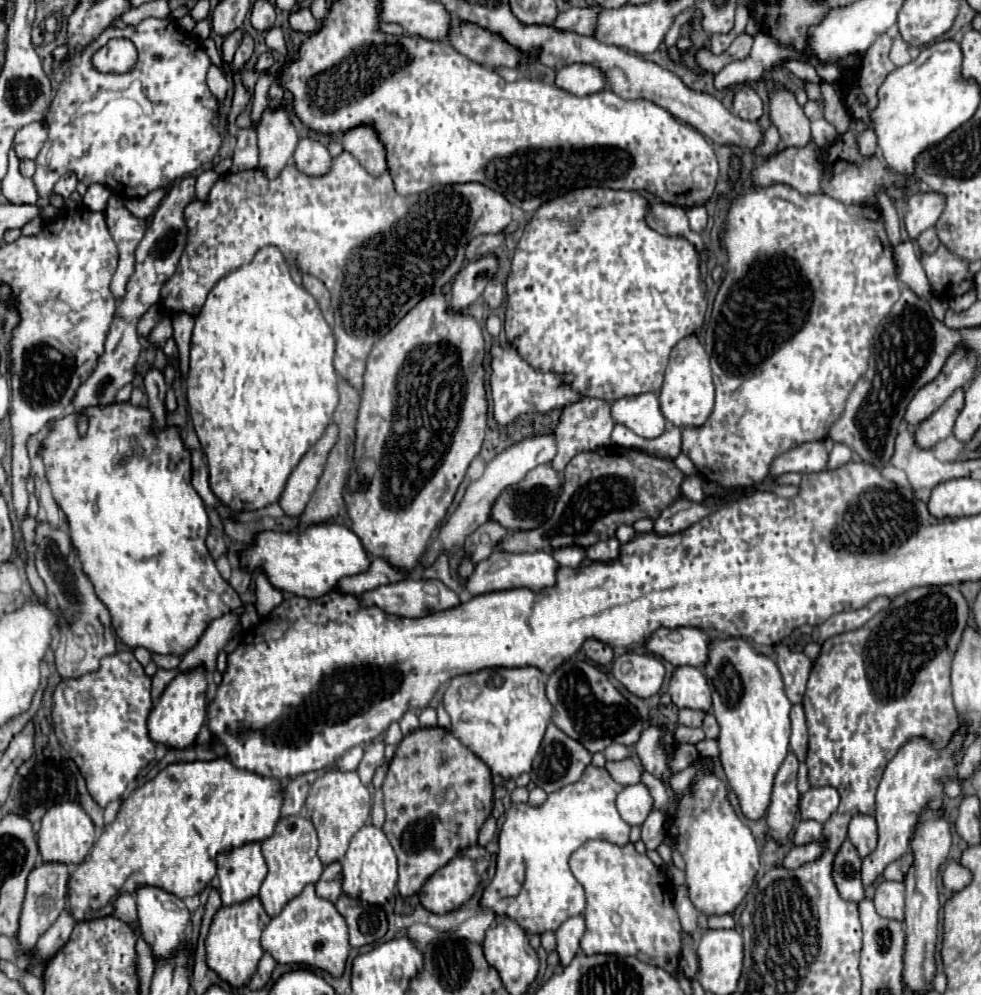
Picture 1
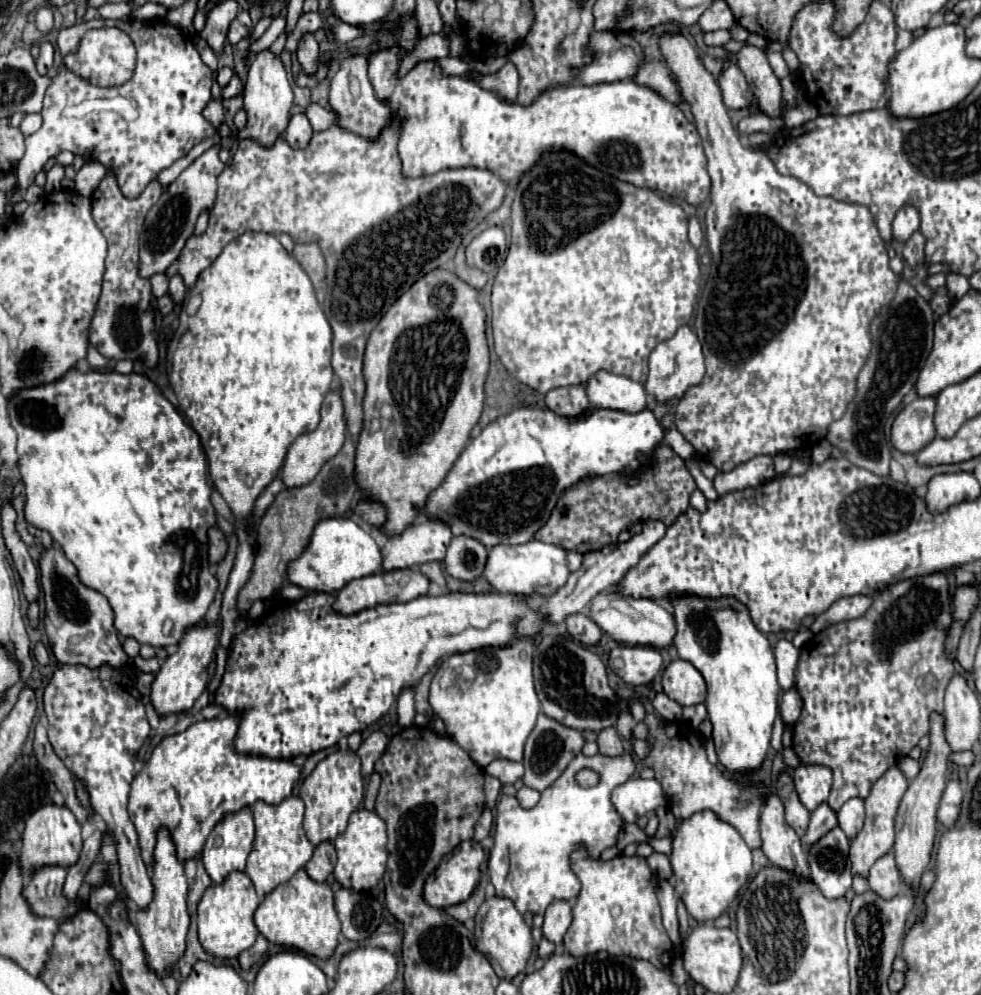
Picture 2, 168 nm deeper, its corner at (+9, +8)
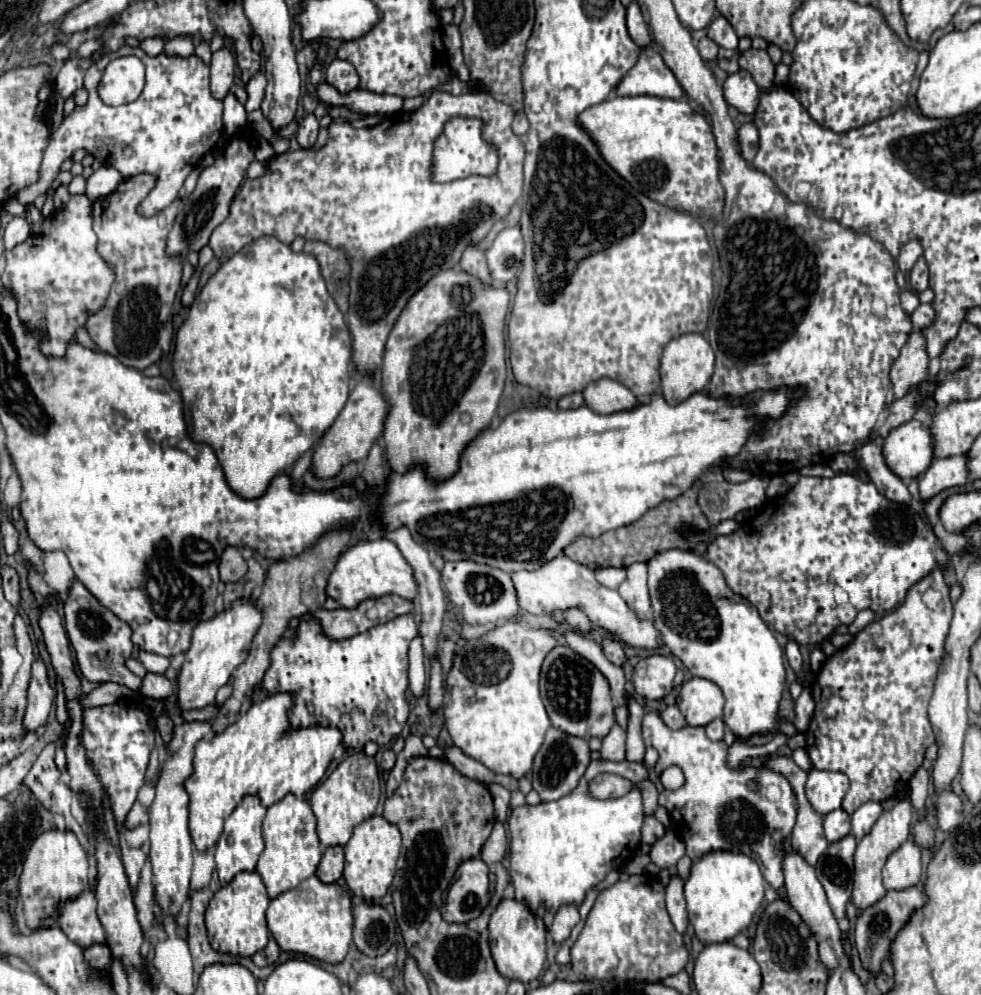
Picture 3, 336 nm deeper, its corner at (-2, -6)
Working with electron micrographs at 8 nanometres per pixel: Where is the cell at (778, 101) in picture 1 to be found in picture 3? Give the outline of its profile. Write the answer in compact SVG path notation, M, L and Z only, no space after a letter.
M750 48L746 52L742 52L740 56L740 68L742 70L748 70L754 78L754 82L758 84L758 88L764 92L764 90L770 90L774 86L774 64L768 56L766 50L756 50L756 48Z

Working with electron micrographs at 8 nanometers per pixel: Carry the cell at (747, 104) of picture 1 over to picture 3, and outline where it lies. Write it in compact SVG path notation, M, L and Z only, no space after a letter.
M746 70L730 74L724 82L724 98L742 114L754 114L760 102L760 88Z

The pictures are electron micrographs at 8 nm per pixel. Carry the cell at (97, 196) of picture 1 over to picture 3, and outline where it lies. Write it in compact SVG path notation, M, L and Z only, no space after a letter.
M102 166L98 168L86 184L86 196L88 200L96 202L100 198L106 198L108 194L112 194L116 190L116 186L122 182L122 174L112 168L112 166Z

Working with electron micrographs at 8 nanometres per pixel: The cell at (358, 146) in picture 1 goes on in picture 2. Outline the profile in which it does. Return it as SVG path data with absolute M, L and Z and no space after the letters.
M371 44L365 48L365 52L355 52L343 58L339 62L337 72L331 78L331 92L329 92L331 108L339 114L339 126L365 138L379 136L379 132L389 124L391 118L391 110L375 98L375 90L367 78L367 64L373 52L379 52L379 44Z

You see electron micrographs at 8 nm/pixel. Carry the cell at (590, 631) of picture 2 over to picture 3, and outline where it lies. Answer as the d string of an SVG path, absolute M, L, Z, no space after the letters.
M568 610L566 622L576 632L592 632L592 622L588 620L588 616L582 610Z

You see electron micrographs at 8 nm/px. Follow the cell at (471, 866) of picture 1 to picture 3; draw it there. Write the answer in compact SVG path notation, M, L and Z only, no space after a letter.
M470 858L460 864L458 874L442 904L442 918L466 924L478 918L490 902L488 866L482 858Z

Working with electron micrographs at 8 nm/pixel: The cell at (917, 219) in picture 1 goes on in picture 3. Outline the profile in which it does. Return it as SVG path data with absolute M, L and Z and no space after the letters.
M910 240L908 244L902 246L900 256L898 256L898 268L902 272L910 272L910 268L916 264L916 260L922 256L922 244L918 240Z

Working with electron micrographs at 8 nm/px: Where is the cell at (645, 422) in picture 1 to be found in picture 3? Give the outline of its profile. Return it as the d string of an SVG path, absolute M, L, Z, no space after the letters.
M600 378L600 382L590 382L584 388L584 400L590 410L598 414L614 414L622 410L632 410L640 404L640 400L620 382L612 382L610 378Z

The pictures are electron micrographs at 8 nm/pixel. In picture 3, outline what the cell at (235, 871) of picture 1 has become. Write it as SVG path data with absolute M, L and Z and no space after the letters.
M246 796L240 806L226 818L224 832L216 844L216 870L220 876L220 884L226 886L238 872L254 872L258 856L264 850L262 840L262 820L264 820L266 808L260 806L260 800L256 796Z

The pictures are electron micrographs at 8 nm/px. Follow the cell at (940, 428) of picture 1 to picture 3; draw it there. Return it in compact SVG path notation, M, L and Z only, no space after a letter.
M910 420L894 428L884 440L884 458L902 480L918 478L934 458L934 434L930 426Z

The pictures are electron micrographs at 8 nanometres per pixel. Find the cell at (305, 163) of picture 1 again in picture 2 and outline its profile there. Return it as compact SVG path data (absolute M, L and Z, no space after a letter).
M293 114L283 136L291 148L305 148L313 136L313 128L311 128L307 116L305 114Z

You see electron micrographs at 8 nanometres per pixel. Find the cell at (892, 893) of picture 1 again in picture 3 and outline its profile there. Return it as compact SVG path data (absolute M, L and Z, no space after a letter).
M912 838L904 846L900 846L886 862L882 870L884 888L886 890L906 890L918 884L922 872L920 850L912 846Z

